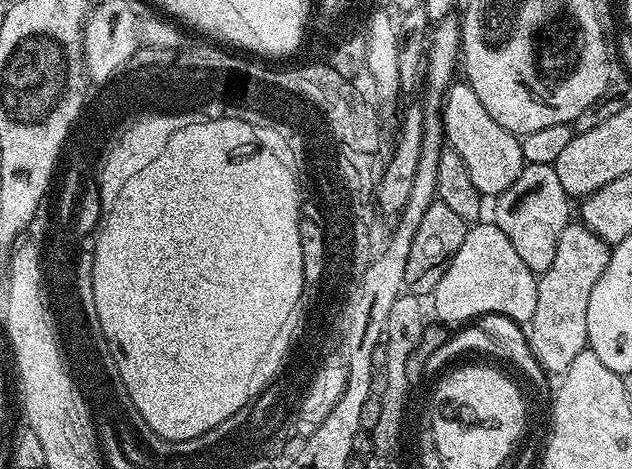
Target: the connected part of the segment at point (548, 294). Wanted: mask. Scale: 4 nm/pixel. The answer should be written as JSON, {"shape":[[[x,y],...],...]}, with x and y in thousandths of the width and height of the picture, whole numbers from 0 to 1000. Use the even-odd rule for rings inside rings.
{"shape":[[[902,471],[896,488],[889,488],[877,559],[850,593],[851,650],[845,650],[845,676],[832,706],[845,761],[869,802],[891,802],[892,791],[902,787],[902,770],[930,740],[927,659],[934,652],[934,625],[946,591],[959,582],[967,546],[965,520],[922,475]]]}

